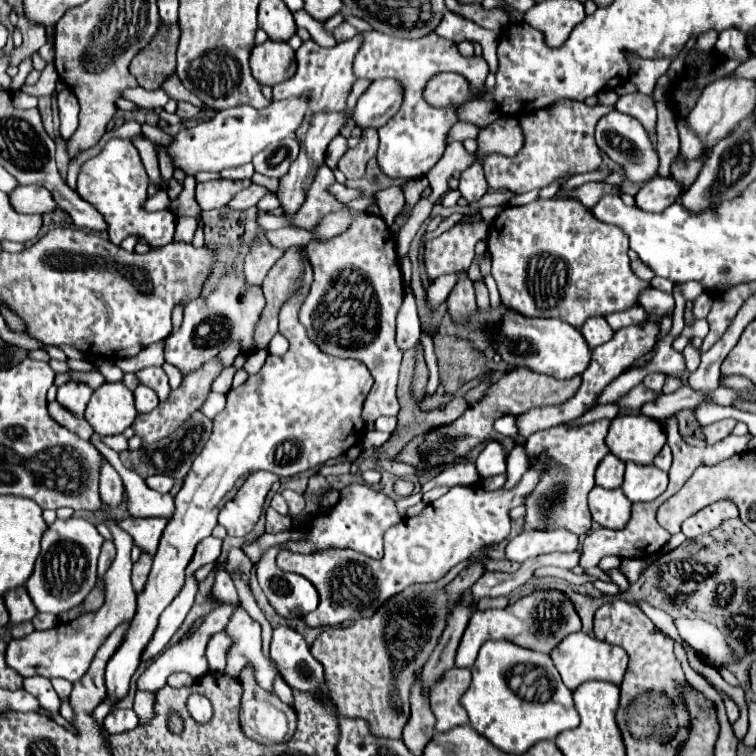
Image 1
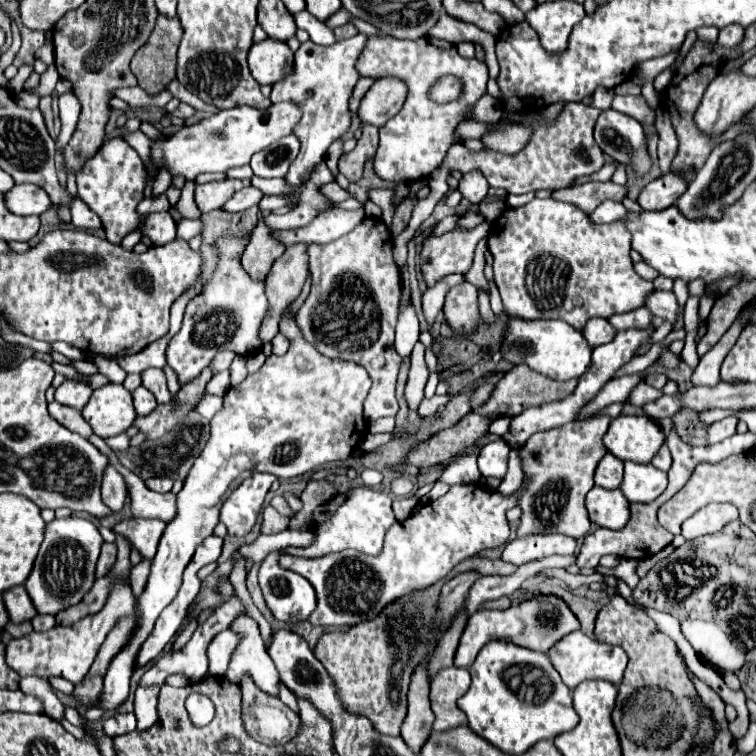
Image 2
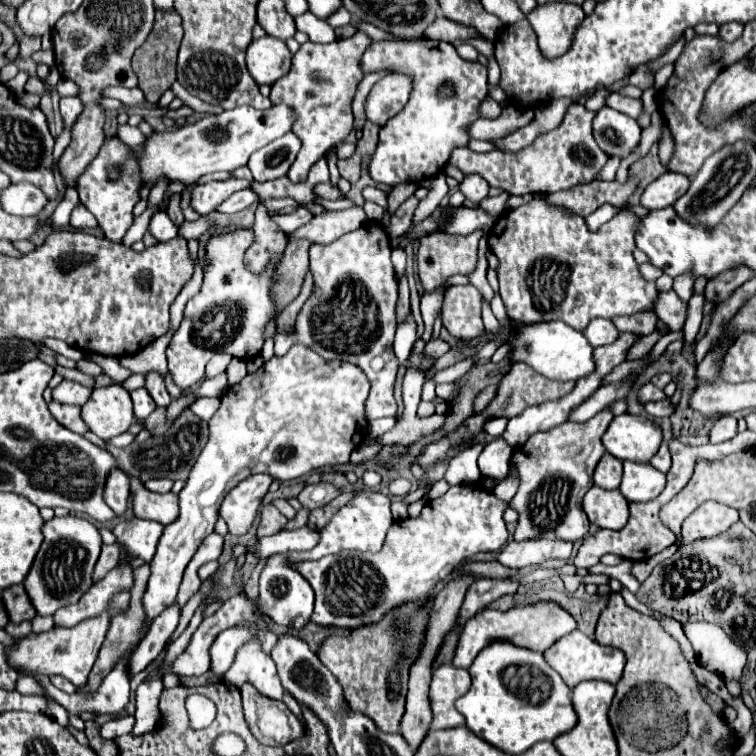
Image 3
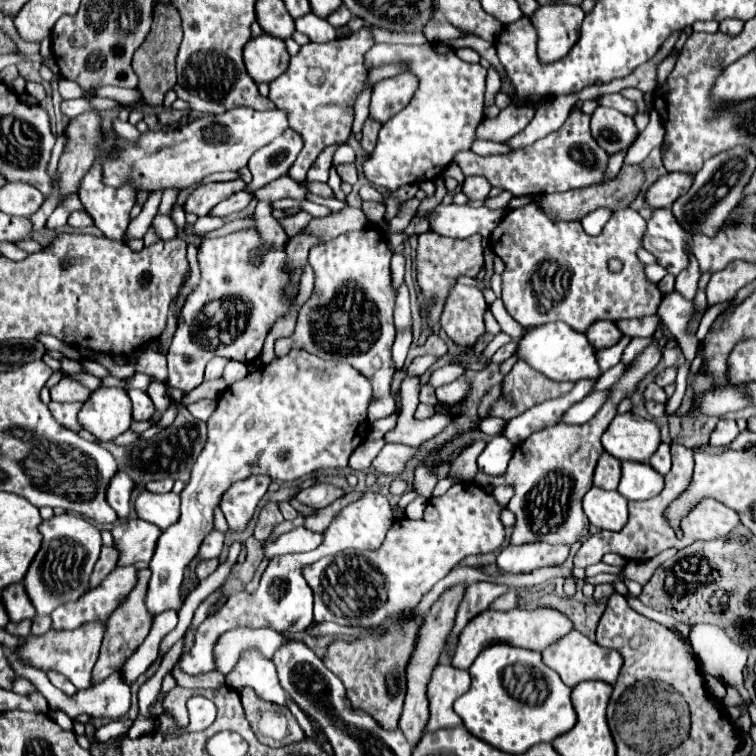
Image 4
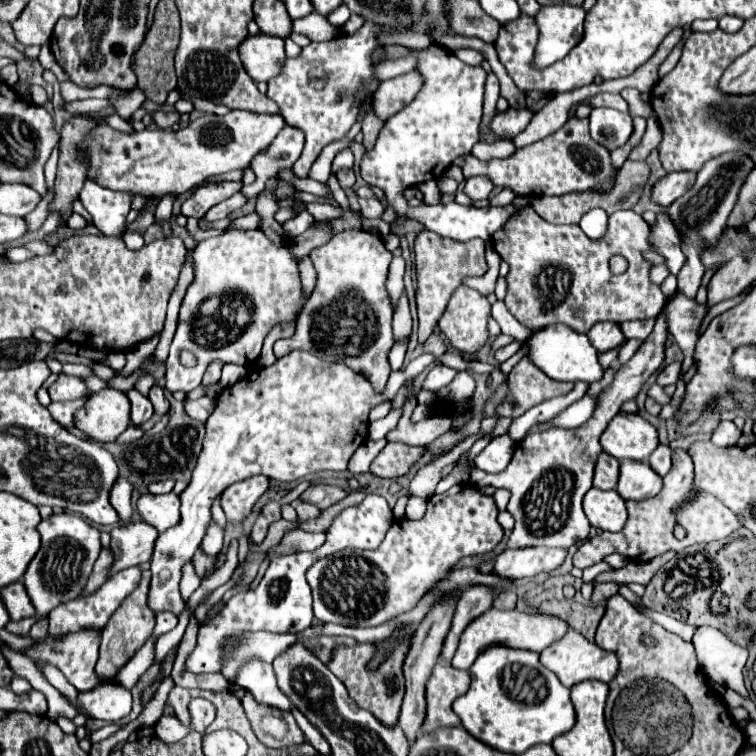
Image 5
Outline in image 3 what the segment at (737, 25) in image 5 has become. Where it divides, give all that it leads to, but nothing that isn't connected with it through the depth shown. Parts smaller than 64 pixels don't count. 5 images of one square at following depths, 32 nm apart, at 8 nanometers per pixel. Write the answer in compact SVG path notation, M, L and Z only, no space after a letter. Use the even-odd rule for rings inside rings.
M732 22L732 24L724 24L724 26L720 26L720 38L722 38L724 42L730 44L730 42L734 42L734 40L740 38L742 28L744 28L744 26L740 26L740 24L736 24L736 22Z

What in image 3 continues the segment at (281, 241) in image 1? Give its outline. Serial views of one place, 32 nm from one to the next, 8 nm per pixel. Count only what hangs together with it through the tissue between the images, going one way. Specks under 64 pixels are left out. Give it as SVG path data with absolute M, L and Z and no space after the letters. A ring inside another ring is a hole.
M360 206L350 208L350 210L326 210L314 216L310 224L298 228L294 234L286 234L286 240L292 242L298 238L306 238L310 242L328 244L344 236L346 232L356 230L360 224L364 224L364 220L366 220L366 214Z

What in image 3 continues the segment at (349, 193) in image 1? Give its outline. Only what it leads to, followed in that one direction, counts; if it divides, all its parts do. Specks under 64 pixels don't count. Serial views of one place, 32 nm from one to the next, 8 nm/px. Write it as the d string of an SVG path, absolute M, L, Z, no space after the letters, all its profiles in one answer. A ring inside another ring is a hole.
M318 184L316 188L314 188L314 192L318 194L318 196L322 196L322 198L326 198L326 200L342 200L342 198L346 198L346 194L338 188L338 186L334 186L334 184Z

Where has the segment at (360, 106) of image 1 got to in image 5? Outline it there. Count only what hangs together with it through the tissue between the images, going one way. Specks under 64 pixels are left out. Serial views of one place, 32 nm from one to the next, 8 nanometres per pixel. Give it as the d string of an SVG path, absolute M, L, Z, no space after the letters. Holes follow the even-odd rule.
M414 70L380 82L376 92L372 94L372 112L386 122L392 114L400 112L406 104L414 100L416 92L420 90L420 84L420 74Z

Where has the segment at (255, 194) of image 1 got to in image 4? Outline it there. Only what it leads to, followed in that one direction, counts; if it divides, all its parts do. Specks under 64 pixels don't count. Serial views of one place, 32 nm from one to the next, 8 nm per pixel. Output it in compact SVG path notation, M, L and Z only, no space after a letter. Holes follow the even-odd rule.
M240 190L240 192L236 192L236 194L232 194L228 200L220 202L220 204L210 212L210 216L226 216L226 214L232 214L232 212L240 212L240 210L244 210L244 208L252 202L252 198L254 198L254 194L250 194L250 192L246 192L246 190Z

